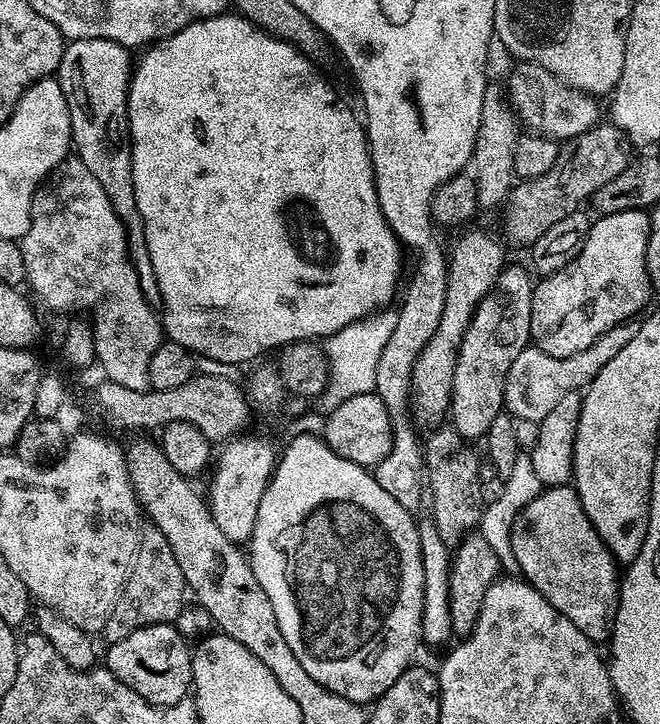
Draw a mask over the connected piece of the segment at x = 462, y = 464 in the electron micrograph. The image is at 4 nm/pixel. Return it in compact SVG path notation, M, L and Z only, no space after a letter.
M440 426L429 432L432 433L429 434L428 441L423 441L422 449L426 488L429 493L432 491L432 513L430 516L435 521L441 538L447 545L452 546L461 538L469 535L480 523L482 515L480 460L468 449L471 447L456 433L455 428Z

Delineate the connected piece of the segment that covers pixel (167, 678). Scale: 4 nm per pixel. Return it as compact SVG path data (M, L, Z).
M155 624L134 630L130 638L108 644L106 667L146 702L167 706L185 699L192 688L192 652L189 641L171 624Z

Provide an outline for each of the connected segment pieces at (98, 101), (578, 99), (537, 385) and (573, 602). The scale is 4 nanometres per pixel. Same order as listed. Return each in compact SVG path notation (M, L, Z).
M86 38L73 40L65 47L64 56L60 59L58 79L60 88L68 95L68 109L70 110L70 126L72 127L72 142L75 155L102 182L102 190L110 198L118 218L124 224L128 234L128 257L136 267L140 285L144 294L150 294L150 302L160 300L160 291L156 285L154 266L150 262L148 240L144 237L144 223L136 205L136 191L132 185L132 138L128 134L128 88L132 85L134 71L134 56L124 45L107 40L106 38Z
M524 62L519 67L517 72L512 72L508 76L506 95L508 103L516 111L519 123L525 129L541 136L548 136L551 140L563 142L572 140L587 128L596 127L601 119L600 108L596 105L599 104L597 97L571 88L554 74L550 74L550 70L537 64Z
M631 323L619 324L606 330L606 334L602 334L598 342L586 346L586 350L578 350L578 354L569 356L551 356L535 346L524 348L522 354L514 358L504 382L504 408L508 416L517 421L544 420L546 414L554 410L558 398L591 384L592 379L602 370L602 366L606 366L606 362L610 362L610 358L614 358L614 354L618 354L618 350L622 350L626 342L630 342L633 331Z
M557 484L545 487L526 507L520 511L515 524L512 525L512 554L520 567L519 575L532 587L537 588L543 596L586 638L593 642L607 641L612 631L612 621L616 618L616 607L620 601L621 573L616 573L618 561L602 542L602 538L594 530L582 502L578 498L575 487L568 484Z

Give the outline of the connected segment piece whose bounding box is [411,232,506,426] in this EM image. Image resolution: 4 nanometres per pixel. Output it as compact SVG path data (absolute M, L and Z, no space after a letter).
M468 232L465 234L464 237L461 238L460 241L457 242L456 245L453 246L452 252L450 250L450 255L447 257L447 265L448 265L448 281L446 282L446 298L444 305L442 306L442 316L438 321L438 328L436 331L434 331L434 334L430 338L430 340L426 342L424 349L420 351L420 353L417 356L417 360L414 362L412 366L411 415L414 417L415 423L420 426L421 424L432 424L428 426L439 425L441 421L443 421L440 419L442 419L443 416L445 419L445 417L449 415L450 405L452 402L452 387L454 386L454 366L456 365L456 359L458 358L458 350L460 349L460 343L462 342L462 338L466 334L466 330L470 326L470 322L472 321L472 315L474 314L474 310L476 309L477 304L480 304L482 302L482 298L494 286L494 282L496 281L496 279L500 277L500 271L502 271L502 269L506 267L506 260L504 260L504 248L488 232Z

